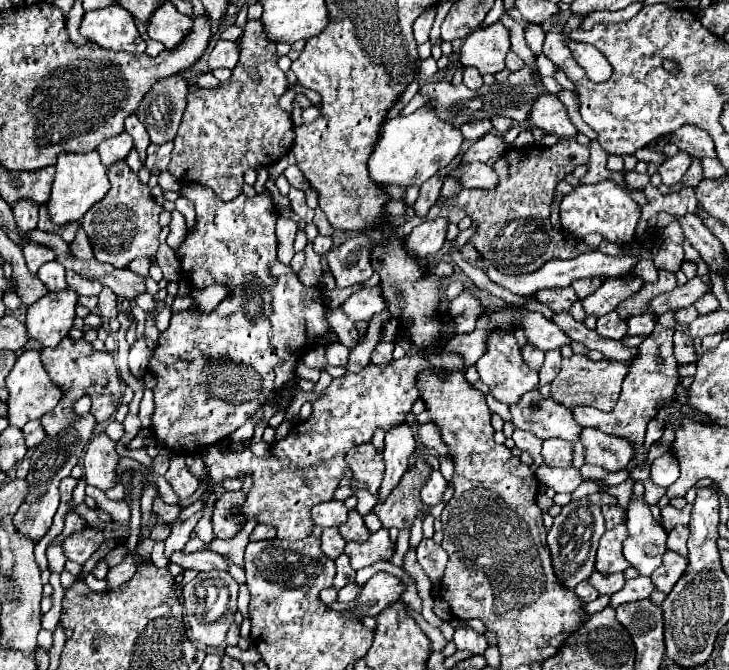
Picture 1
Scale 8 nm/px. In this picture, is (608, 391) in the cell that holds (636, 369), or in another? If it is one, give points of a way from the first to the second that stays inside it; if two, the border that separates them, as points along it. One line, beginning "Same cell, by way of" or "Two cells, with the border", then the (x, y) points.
Two cells, with the border (611, 411), (615, 409), (615, 405), (617, 405), (620, 399), (620, 388), (623, 384), (624, 376), (627, 374), (626, 362)

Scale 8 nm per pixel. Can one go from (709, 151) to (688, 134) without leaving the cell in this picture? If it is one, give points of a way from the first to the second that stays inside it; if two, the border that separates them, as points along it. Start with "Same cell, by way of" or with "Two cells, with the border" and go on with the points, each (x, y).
Same cell, by way of (699, 142)

